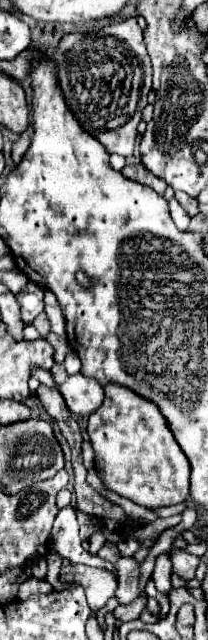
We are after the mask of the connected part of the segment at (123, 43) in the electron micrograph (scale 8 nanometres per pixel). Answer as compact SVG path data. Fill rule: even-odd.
M126 18L122 22L110 24L90 34L66 34L60 40L58 52L52 56L52 60L58 66L58 78L60 78L64 98L70 110L74 112L74 116L78 118L78 122L82 124L82 128L86 128L86 132L90 132L96 140L100 140L110 154L120 154L124 158L132 156L136 134L138 134L136 128L142 120L142 110L148 104L146 96L152 90L150 56L136 18Z

